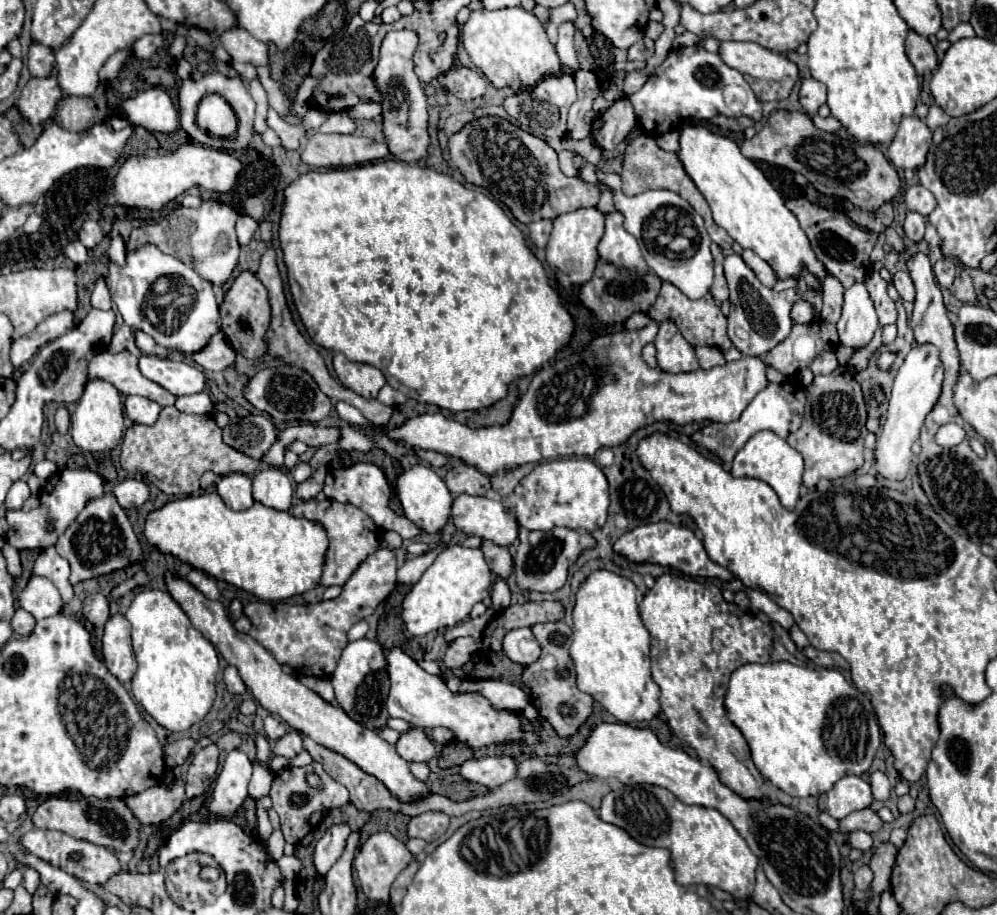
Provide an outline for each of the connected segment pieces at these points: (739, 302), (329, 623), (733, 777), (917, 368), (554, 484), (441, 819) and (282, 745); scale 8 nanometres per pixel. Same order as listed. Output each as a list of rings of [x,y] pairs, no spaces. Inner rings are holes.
[[[736,253],[726,255],[724,261],[724,275],[728,279],[730,287],[730,315],[728,315],[728,337],[734,343],[742,355],[756,355],[764,357],[768,351],[772,351],[780,341],[784,341],[794,325],[790,311],[796,301],[800,301],[800,289],[786,289],[786,291],[774,291],[764,287],[756,273],[744,263],[744,259]]]
[[[390,549],[374,551],[344,583],[340,597],[332,601],[320,601],[314,605],[290,605],[290,603],[264,603],[254,601],[244,607],[244,615],[250,619],[250,637],[268,649],[280,665],[292,667],[298,675],[330,677],[338,665],[340,653],[348,643],[348,631],[354,623],[366,619],[376,607],[390,595],[396,585],[396,557]]]
[[[662,575],[656,579],[656,585],[648,589],[640,603],[640,617],[644,627],[650,631],[650,657],[652,657],[652,679],[660,687],[660,705],[662,711],[668,717],[668,725],[672,727],[674,735],[688,743],[698,757],[712,765],[718,773],[724,785],[730,789],[736,789],[742,797],[766,797],[762,793],[764,777],[756,769],[750,747],[740,733],[740,729],[728,719],[724,697],[728,691],[730,675],[746,663],[768,663],[770,661],[770,649],[774,641],[774,629],[768,621],[758,619],[750,611],[740,609],[734,603],[726,603],[722,597],[722,591],[712,583],[698,583],[686,577],[678,575]]]
[[[932,343],[914,345],[912,351],[906,355],[906,359],[894,379],[890,407],[886,413],[886,423],[882,427],[882,435],[874,449],[878,475],[892,479],[892,481],[904,479],[908,475],[908,469],[912,465],[910,447],[914,441],[918,441],[924,419],[932,411],[932,407],[936,405],[936,401],[942,393],[942,381],[944,381],[944,367],[942,367],[938,349]]]
[[[592,459],[544,461],[532,469],[514,489],[514,515],[528,531],[550,531],[554,527],[584,529],[588,533],[606,523],[610,505],[608,481]]]
[[[428,811],[416,815],[408,823],[408,837],[420,837],[424,841],[434,841],[446,833],[450,817],[440,811]]]
[[[290,731],[286,733],[284,737],[280,737],[274,747],[272,747],[272,753],[274,755],[280,755],[280,757],[286,757],[286,759],[292,759],[296,753],[302,751],[302,735],[298,731]]]

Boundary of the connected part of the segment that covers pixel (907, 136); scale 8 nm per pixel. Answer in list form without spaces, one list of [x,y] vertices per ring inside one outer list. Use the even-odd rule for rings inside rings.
[[[916,115],[904,117],[898,125],[898,133],[888,147],[888,157],[896,167],[916,169],[924,165],[926,153],[932,143],[932,131]]]

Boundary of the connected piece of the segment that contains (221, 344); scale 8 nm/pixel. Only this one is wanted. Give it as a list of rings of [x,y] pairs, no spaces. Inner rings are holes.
[[[222,331],[216,333],[214,337],[210,337],[210,341],[200,351],[182,353],[182,355],[210,371],[224,371],[226,367],[234,365],[234,361],[236,361],[236,351],[232,349],[228,337]]]

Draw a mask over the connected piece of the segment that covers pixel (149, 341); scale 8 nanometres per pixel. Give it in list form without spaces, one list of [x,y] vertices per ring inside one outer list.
[[[136,331],[136,345],[138,345],[138,349],[140,349],[142,353],[148,353],[148,355],[166,357],[168,353],[172,353],[172,349],[164,349],[164,347],[160,347],[150,335],[140,333],[140,331]]]

